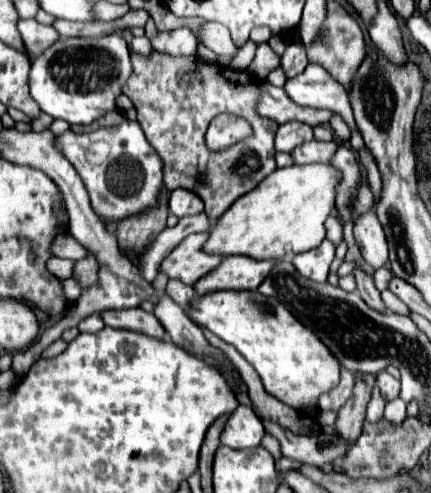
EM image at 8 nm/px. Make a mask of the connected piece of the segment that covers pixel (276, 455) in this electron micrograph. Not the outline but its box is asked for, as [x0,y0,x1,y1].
[261,433,281,463]

